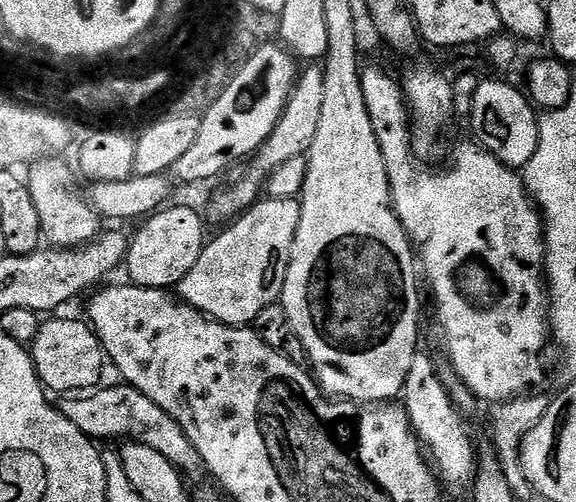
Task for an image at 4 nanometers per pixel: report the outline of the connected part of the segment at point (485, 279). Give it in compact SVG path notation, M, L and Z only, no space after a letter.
M365 67L361 71L362 94L366 94L366 110L370 110L370 123L374 125L374 134L378 138L378 146L382 150L382 158L386 162L388 181L392 187L392 206L396 209L396 216L402 222L404 229L415 247L418 249L418 264L422 269L422 276L428 279L428 288L432 291L432 304L436 307L436 320L444 331L444 348L448 351L448 360L452 363L451 371L468 389L476 395L477 401L496 400L507 402L513 398L520 398L529 391L531 384L536 384L543 378L540 369L540 351L550 344L550 301L548 285L544 274L544 221L536 201L528 195L528 188L524 184L524 177L517 169L508 168L494 154L487 152L479 142L460 144L452 152L452 164L445 168L419 168L412 157L414 148L414 125L410 119L408 101L404 99L404 90L399 79L387 76L380 68Z

